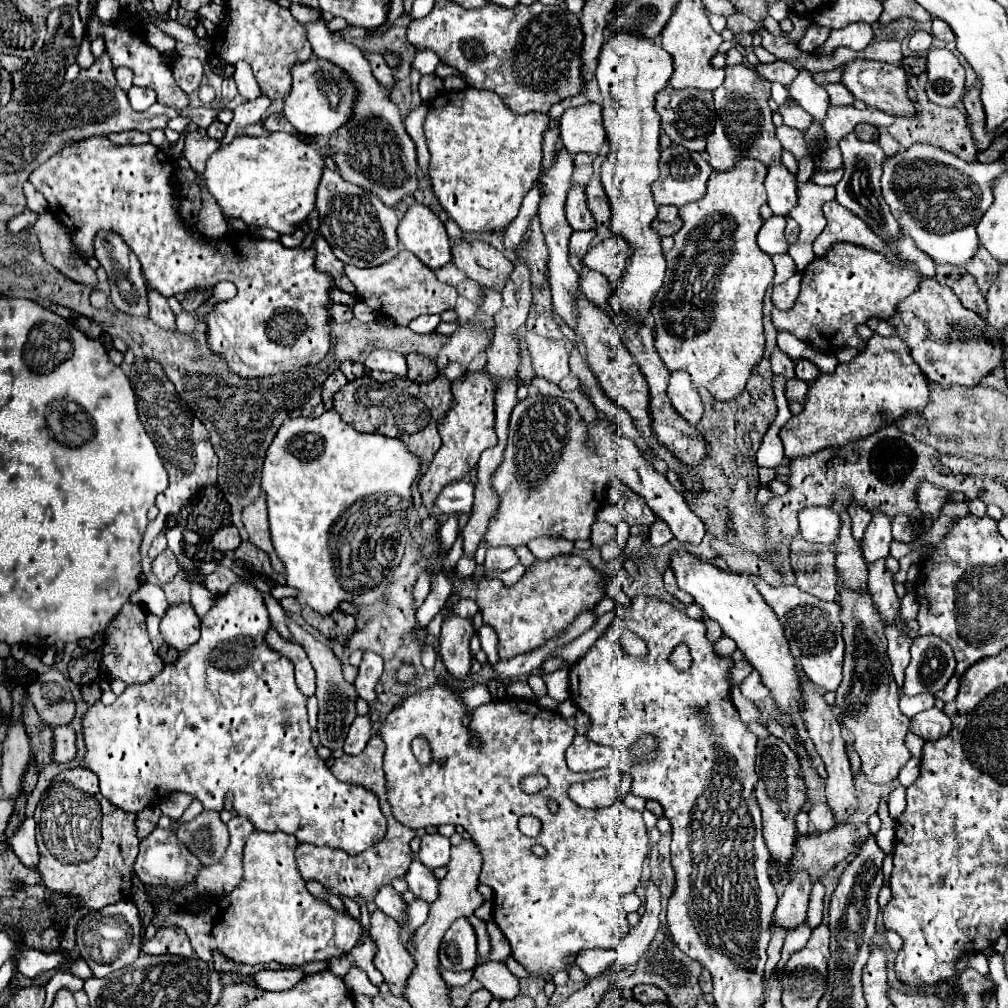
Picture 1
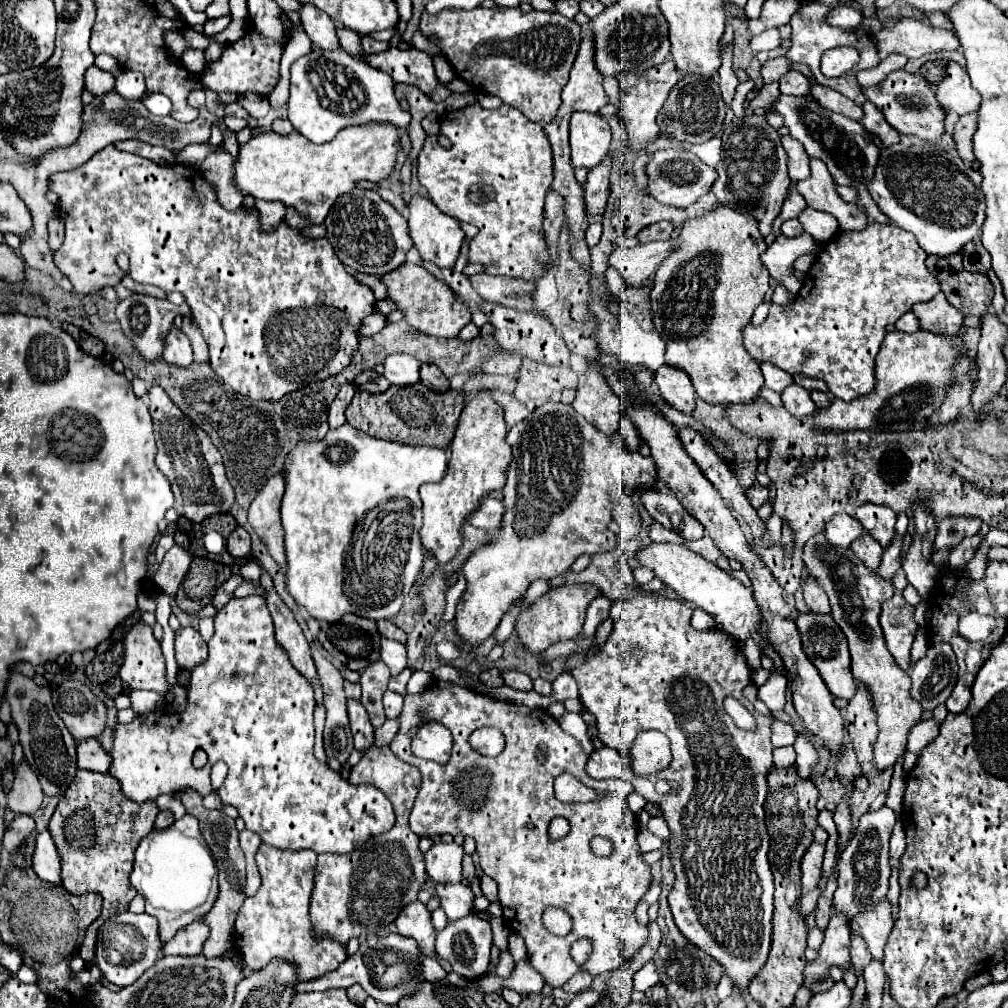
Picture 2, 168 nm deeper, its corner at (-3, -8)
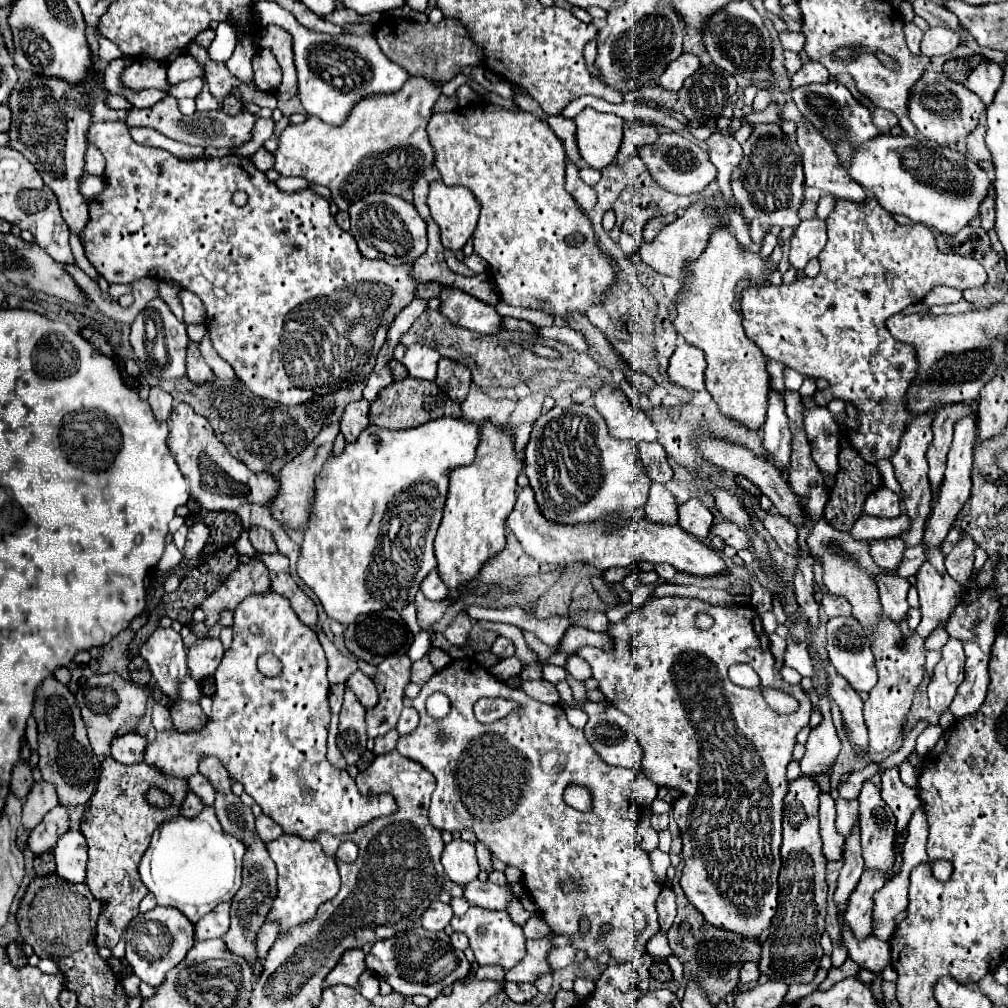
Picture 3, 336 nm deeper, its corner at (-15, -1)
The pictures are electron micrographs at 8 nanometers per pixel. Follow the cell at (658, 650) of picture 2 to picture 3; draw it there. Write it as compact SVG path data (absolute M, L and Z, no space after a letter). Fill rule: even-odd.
M650 597L640 609L628 613L624 619L620 619L618 623L612 623L606 631L612 639L612 649L598 649L598 647L592 647L592 645L586 645L586 647L580 647L578 649L578 655L582 659L586 659L592 667L592 677L600 683L598 689L604 693L604 697L616 705L616 709L620 709L622 713L626 713L629 717L629 726L632 729L632 733L636 733L636 737L640 739L640 745L644 747L644 761L642 761L642 771L660 787L668 787L668 789L678 789L680 791L680 799L676 799L672 803L672 811L674 811L674 819L680 827L680 837L682 837L682 843L684 843L684 849L682 849L682 859L684 859L684 871L682 871L682 879L680 879L680 885L686 893L686 897L692 901L692 905L704 915L704 919L712 925L722 925L722 929L728 929L728 931L736 931L736 933L742 933L744 937L748 939L758 939L762 935L762 931L770 925L774 913L776 913L776 897L778 897L778 871L780 871L780 841L782 841L782 807L784 807L784 797L788 793L788 781L786 781L786 765L792 761L792 749L796 745L796 735L802 727L808 725L810 721L810 697L808 693L802 689L802 685L790 685L782 679L780 671L774 669L774 655L770 651L770 639L768 635L764 633L762 629L762 623L760 623L760 615L758 611L750 605L750 603L744 603L744 605L710 605L706 601L700 601L700 599L684 599L684 597L662 597L662 599L656 599L656 597ZM698 613L708 613L714 617L714 627L704 631L704 629L698 629L694 625L694 617ZM630 639L636 641L636 649L630 647ZM734 663L746 663L750 665L758 677L760 677L760 685L770 685L770 687L778 687L782 691L788 691L792 693L798 701L800 701L800 707L796 713L790 713L790 715L778 715L762 697L762 691L760 687L758 689L746 689L746 687L740 687L740 685L734 685L730 679L728 679L728 667L734 665ZM728 739L728 741L726 741ZM708 789L708 795L702 795L702 791ZM714 789L724 789L724 791L714 791Z

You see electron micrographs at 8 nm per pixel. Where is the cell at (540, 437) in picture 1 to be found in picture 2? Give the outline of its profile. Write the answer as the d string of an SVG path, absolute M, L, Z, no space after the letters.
M546 402L546 404L538 406L538 408L534 408L532 414L534 414L532 418L526 418L526 420L518 422L514 428L510 428L510 432L508 432L508 436L506 436L506 442L508 442L510 448L512 448L512 462L510 462L510 466L508 466L508 470L506 470L506 484L504 484L504 488L502 488L502 494L504 494L504 498L502 498L502 502L504 502L504 516L502 516L500 528L498 528L496 532L488 532L488 534L490 534L488 544L476 548L476 550L470 554L470 558L466 560L464 568L462 568L462 572L464 572L464 576L466 576L466 592L464 592L462 598L458 600L458 608L456 608L456 618L454 618L454 620L456 620L456 634L458 634L458 638L460 638L464 644L468 644L468 646L480 646L488 636L492 636L492 632L496 630L500 618L506 614L506 610L510 608L510 604L512 604L518 596L524 596L524 594L526 594L526 588L528 588L528 584L530 584L532 580L536 580L536 578L548 578L548 580L550 580L550 578L560 576L562 572L566 572L566 570L572 566L572 562L574 562L580 554L590 554L590 556L592 556L592 554L596 554L596 552L608 552L608 550L614 550L614 548L616 548L616 536L614 536L614 532L608 528L608 522L612 520L612 512L614 512L614 506L616 506L616 502L618 502L618 496L616 496L616 482L614 482L614 476L612 476L612 462L614 462L614 458L620 454L620 446L614 444L614 442L610 442L608 436L600 434L600 430L592 428L592 424L588 424L570 404L562 404L562 402L552 404L552 402Z

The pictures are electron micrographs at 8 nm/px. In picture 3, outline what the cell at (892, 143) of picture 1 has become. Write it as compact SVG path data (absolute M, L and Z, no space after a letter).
M874 107L872 109L872 121L880 129L880 133L888 133L894 125L898 125L896 115L890 113L888 109L880 109L880 107Z

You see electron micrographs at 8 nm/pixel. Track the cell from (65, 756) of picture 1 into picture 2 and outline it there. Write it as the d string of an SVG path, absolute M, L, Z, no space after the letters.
M88 738L78 742L76 746L78 758L76 766L82 770L92 770L92 772L106 772L108 770L108 754L100 748L96 738Z

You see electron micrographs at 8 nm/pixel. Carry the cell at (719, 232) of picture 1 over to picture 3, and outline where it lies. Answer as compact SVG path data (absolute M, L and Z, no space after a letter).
M716 229L708 241L708 247L698 257L696 265L692 265L692 281L684 281L684 287L678 293L678 315L674 319L676 331L690 345L700 347L706 355L708 367L704 385L716 401L718 411L750 431L760 431L764 425L764 401L768 401L770 379L766 373L764 355L746 337L740 323L742 315L734 311L732 303L736 297L734 287L740 279L750 277L752 285L766 285L766 273L770 273L770 267L758 253L738 245L728 229Z

